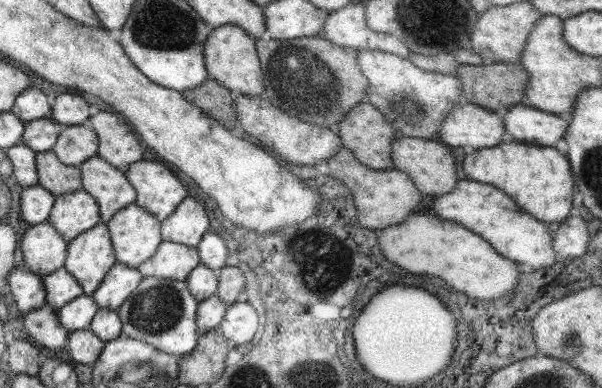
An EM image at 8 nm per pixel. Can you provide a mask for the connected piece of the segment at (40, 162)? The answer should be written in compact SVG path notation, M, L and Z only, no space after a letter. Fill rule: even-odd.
M51 150L35 152L37 184L53 196L82 190L78 167L69 167L58 161Z

